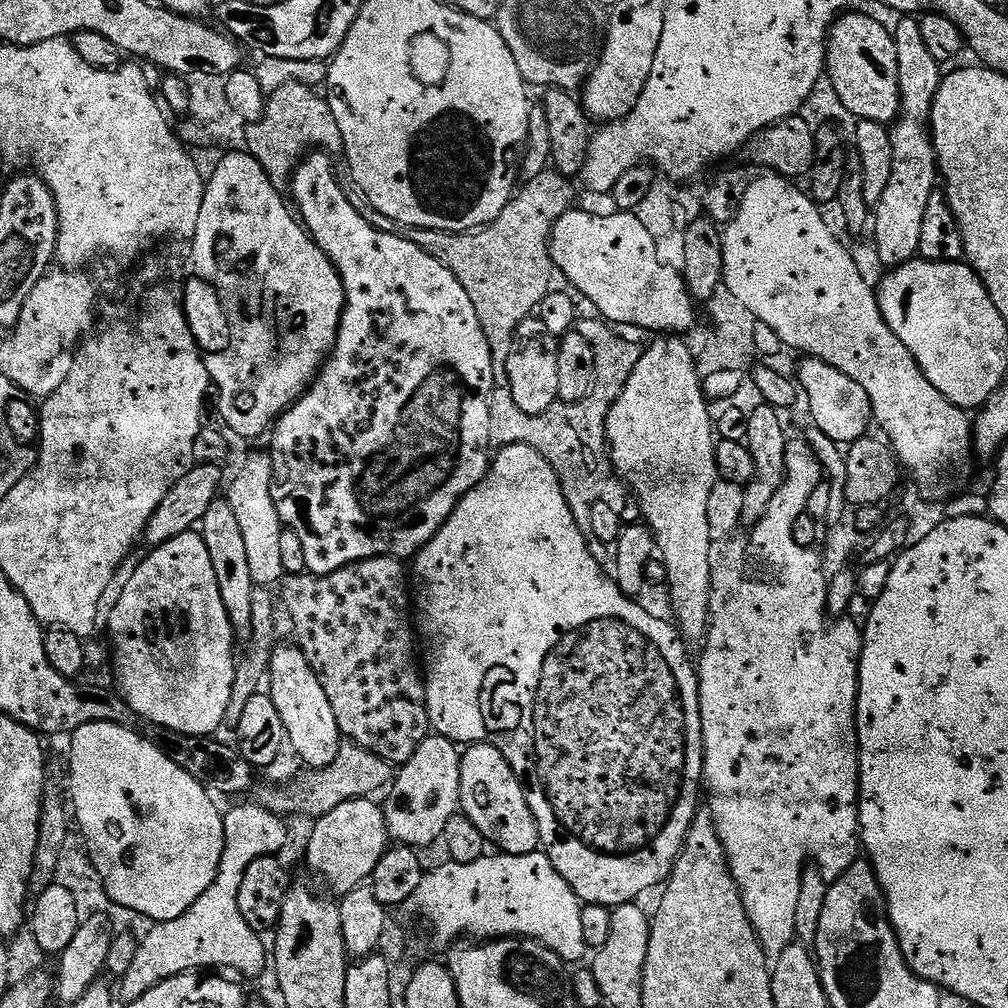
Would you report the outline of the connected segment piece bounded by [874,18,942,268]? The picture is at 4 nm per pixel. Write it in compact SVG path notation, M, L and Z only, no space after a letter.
M904 18L897 28L894 28L896 41L896 53L898 54L898 66L900 67L900 99L902 101L903 115L908 115L904 121L891 129L892 133L892 169L890 170L890 182L886 182L886 190L882 198L874 205L874 220L876 216L876 240L874 247L881 256L883 267L896 268L912 260L920 251L920 239L922 238L922 222L926 218L928 205L933 203L932 191L936 188L936 176L938 180L938 161L934 141L926 127L925 117L931 113L932 104L935 102L942 83L940 76L941 61L933 58L930 50L926 48L926 42L922 40L922 30L919 23L912 18Z

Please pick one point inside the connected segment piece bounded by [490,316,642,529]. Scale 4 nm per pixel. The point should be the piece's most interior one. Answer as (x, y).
(569, 434)

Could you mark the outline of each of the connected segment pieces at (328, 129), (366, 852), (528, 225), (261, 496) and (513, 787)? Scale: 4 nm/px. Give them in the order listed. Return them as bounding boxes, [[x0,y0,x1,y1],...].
[[247,84,341,185],[308,798,390,894],[406,168,576,378],[228,454,285,586],[460,742,541,856]]

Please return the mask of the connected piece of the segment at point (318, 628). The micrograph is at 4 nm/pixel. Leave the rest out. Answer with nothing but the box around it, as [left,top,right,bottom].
[283,554,430,765]

